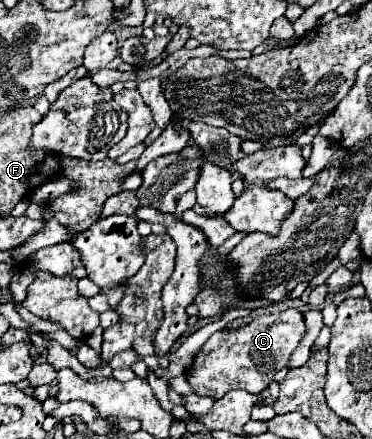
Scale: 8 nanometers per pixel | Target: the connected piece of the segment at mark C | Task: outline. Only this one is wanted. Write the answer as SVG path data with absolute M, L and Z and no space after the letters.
M285 310L281 314L259 316L249 326L237 332L217 330L195 356L193 366L187 372L189 384L197 396L209 396L215 400L239 388L251 394L259 394L269 386L273 376L287 366L287 360L291 352L299 346L303 334L305 322L299 310Z

